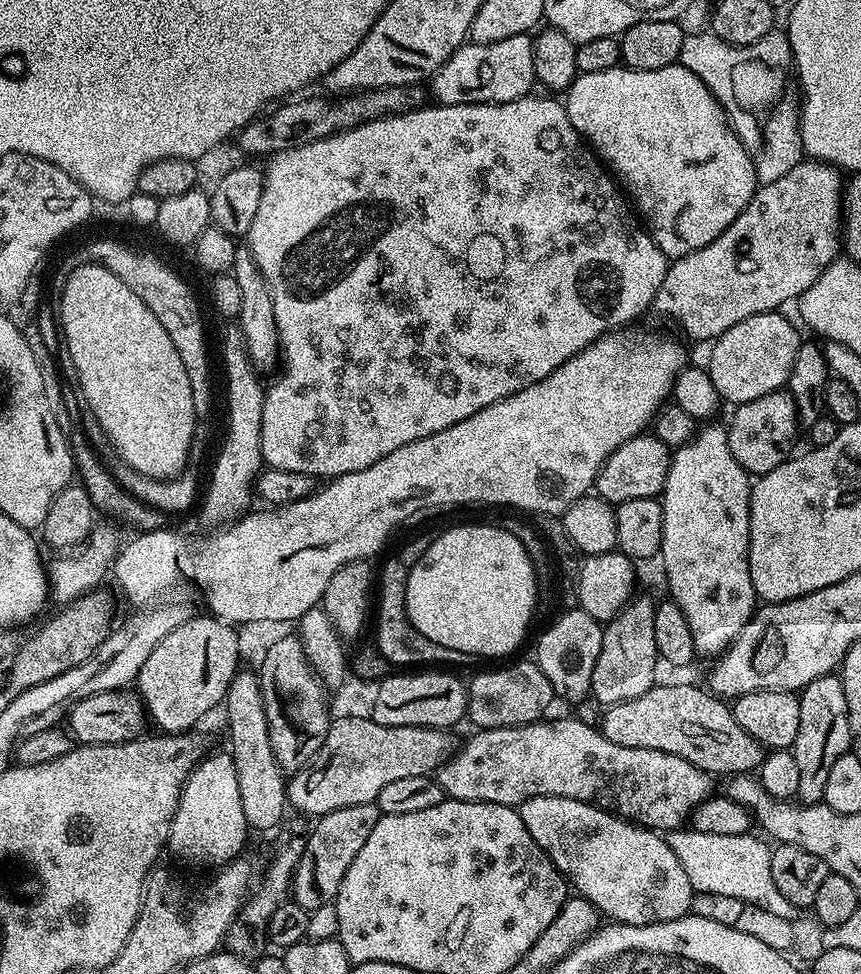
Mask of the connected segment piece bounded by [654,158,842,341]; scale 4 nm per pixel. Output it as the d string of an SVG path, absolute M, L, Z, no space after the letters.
M804 158L777 181L760 184L739 218L717 240L696 252L685 252L669 263L668 274L654 301L657 314L680 324L690 339L711 341L730 330L730 326L763 312L783 309L787 300L792 302L803 295L820 273L837 259L842 248L838 239L838 221L842 216L839 175L841 173L833 165Z

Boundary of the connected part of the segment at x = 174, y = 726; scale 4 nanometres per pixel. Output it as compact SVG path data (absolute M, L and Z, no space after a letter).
M211 614L193 615L192 619L182 622L182 626L178 626L178 630L170 630L170 634L166 634L166 638L162 638L162 642L158 642L158 646L154 646L154 651L150 654L150 658L146 658L146 662L142 666L142 670L136 676L134 681L135 687L138 689L141 700L144 701L144 710L149 721L152 720L157 724L159 731L164 734L179 734L197 727L196 723L207 714L211 708L219 709L224 703L224 695L228 693L230 682L234 679L240 664L240 640L236 637L237 629L233 625L225 624L223 620L217 620Z

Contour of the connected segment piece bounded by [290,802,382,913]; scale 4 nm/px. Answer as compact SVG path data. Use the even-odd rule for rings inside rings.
M373 802L362 806L342 806L342 810L334 810L313 823L316 825L312 833L307 833L304 853L292 876L290 896L298 906L310 913L318 910L318 906L335 901L342 878L346 878L346 870L350 870L350 862L354 862L358 850L366 846L366 838L370 838L370 830L378 826L381 815L380 807Z

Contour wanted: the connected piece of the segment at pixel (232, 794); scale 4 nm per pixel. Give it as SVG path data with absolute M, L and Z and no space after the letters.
M227 751L205 755L192 769L172 819L167 847L188 864L215 869L237 859L248 840L250 829L242 814L242 794L238 794L238 774Z

